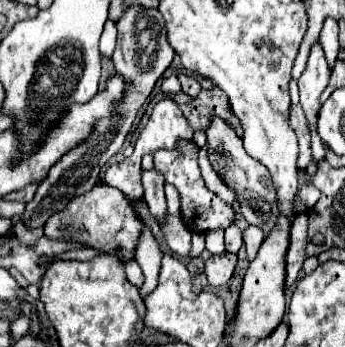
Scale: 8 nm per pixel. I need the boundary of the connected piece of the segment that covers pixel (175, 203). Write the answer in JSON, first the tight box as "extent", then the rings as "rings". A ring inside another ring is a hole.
{"extent":[165,185,179,217],"rings":[[[165,185],[165,197],[167,197],[169,215],[177,215],[179,217],[179,193],[175,191],[175,187]]]}

